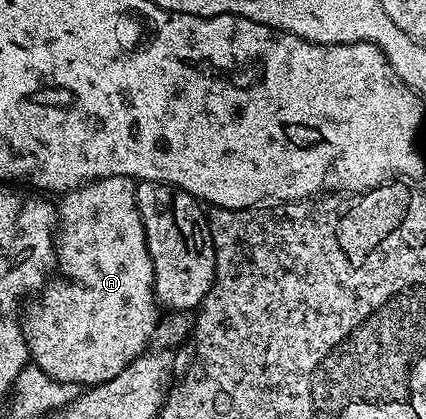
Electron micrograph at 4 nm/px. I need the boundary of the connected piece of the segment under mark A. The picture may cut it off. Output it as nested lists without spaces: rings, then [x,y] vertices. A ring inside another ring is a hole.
[[[100,177],[97,181],[86,181],[77,189],[71,189],[60,198],[56,206],[57,211],[57,231],[55,234],[55,265],[65,276],[65,281],[54,280],[46,284],[39,299],[33,306],[26,308],[23,313],[23,328],[25,330],[25,342],[29,347],[29,356],[32,364],[38,365],[51,379],[62,381],[63,383],[76,384],[80,387],[92,387],[101,385],[104,381],[115,379],[123,367],[127,367],[137,356],[140,356],[146,347],[153,340],[153,332],[159,322],[159,302],[157,293],[153,289],[153,264],[151,255],[147,247],[145,238],[145,228],[143,219],[139,215],[137,206],[137,185],[132,177]]]

